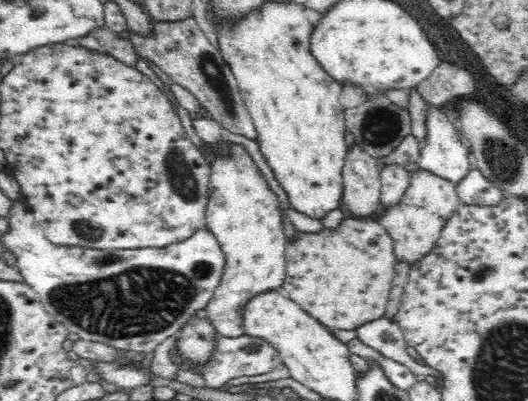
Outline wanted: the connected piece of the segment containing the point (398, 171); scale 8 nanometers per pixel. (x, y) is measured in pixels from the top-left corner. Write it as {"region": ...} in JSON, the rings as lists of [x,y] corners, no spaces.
{"region":[[[399,164],[384,166],[379,174],[381,187],[379,201],[382,206],[395,205],[409,185],[409,172]]]}

